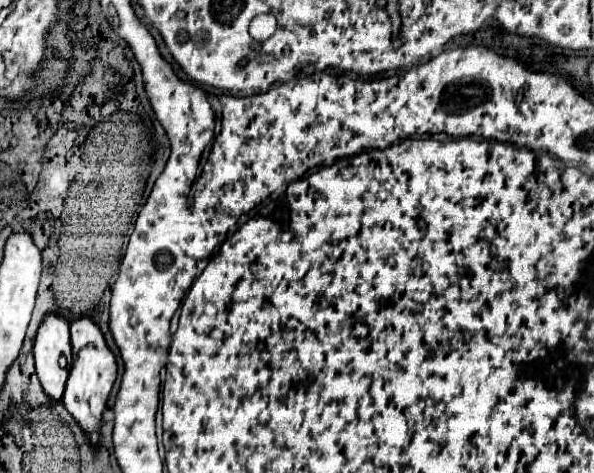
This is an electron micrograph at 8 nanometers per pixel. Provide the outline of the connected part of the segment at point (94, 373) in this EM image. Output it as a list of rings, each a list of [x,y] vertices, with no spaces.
[[[79,316],[71,322],[71,344],[73,344],[73,366],[63,394],[63,404],[65,410],[73,416],[73,420],[81,426],[85,436],[89,436],[89,444],[93,444],[93,448],[99,448],[105,404],[113,388],[113,382],[117,378],[115,356],[107,348],[101,330],[95,326],[95,322],[89,316]]]

